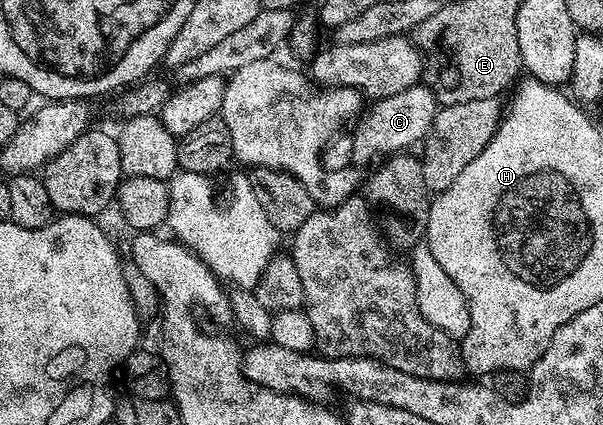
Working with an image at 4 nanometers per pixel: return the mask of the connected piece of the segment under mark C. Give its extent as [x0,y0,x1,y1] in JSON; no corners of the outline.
[352,85,439,164]

